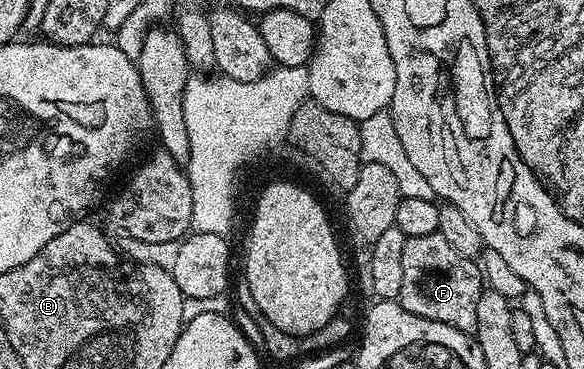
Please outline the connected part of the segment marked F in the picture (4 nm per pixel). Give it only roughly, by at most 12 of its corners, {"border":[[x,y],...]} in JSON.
{"border":[[439,232],[407,238],[399,304],[474,334],[485,282]]}

